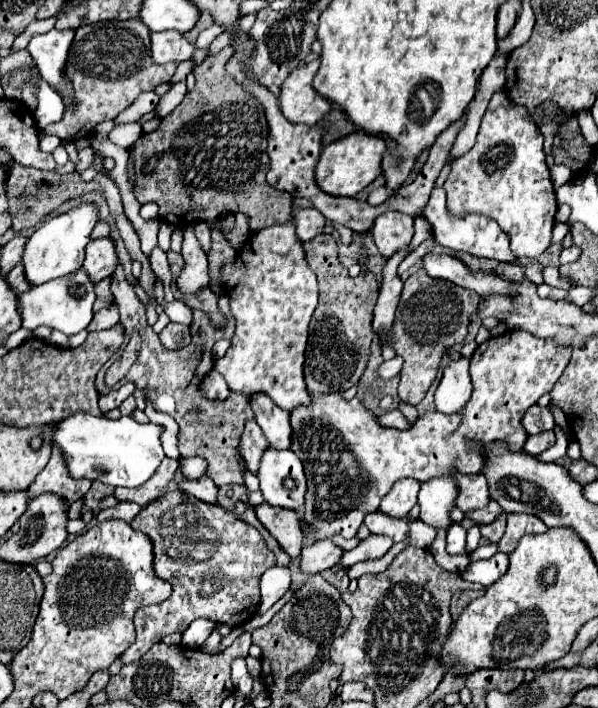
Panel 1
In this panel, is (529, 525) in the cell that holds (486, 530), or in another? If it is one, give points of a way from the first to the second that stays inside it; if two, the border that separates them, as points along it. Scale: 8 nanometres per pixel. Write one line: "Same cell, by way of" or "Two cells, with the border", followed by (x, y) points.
Two cells, with the border (498, 544), (499, 540), (504, 536), (507, 527), (507, 514)

